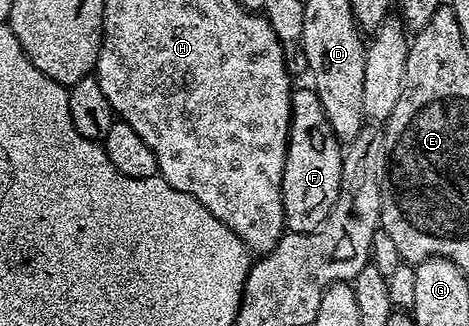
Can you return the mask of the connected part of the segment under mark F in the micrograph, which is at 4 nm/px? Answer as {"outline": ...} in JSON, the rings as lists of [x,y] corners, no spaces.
{"outline":[[[298,85],[291,98],[291,120],[289,121],[289,143],[287,156],[283,164],[283,184],[281,199],[285,213],[285,229],[291,234],[310,234],[315,232],[327,220],[331,208],[341,191],[343,176],[343,143],[335,136],[327,116],[323,112],[323,104],[319,100],[312,85]]]}

